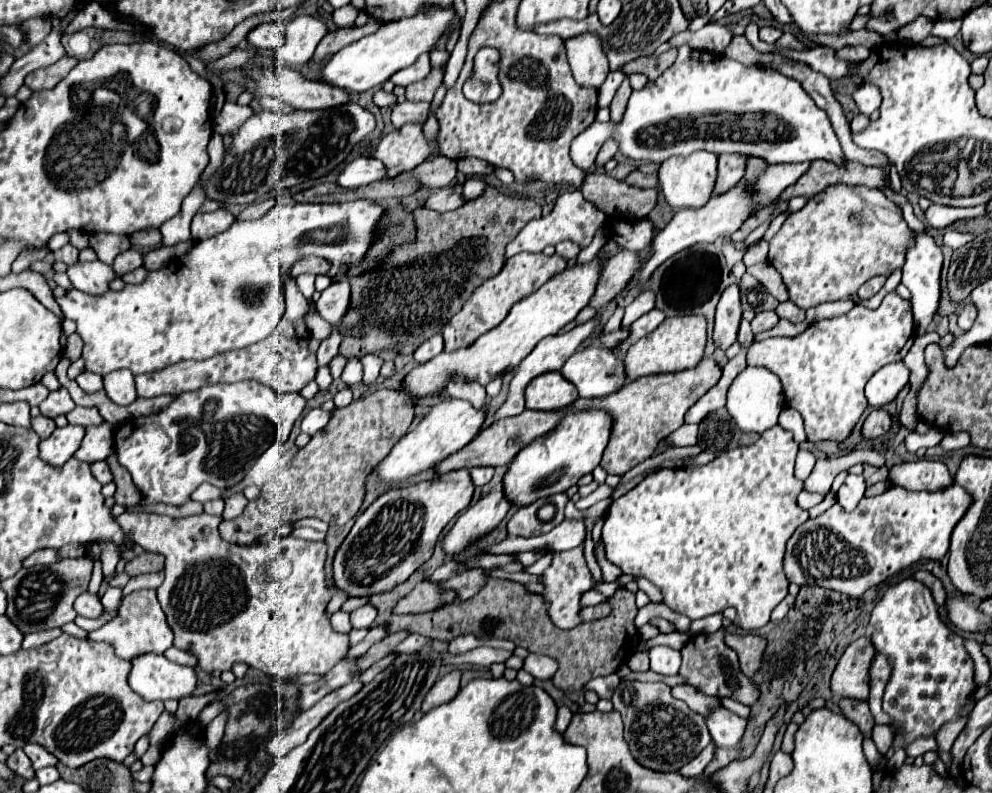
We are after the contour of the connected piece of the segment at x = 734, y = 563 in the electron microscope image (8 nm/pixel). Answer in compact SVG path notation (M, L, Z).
M772 427L766 433L762 433L762 437L750 445L750 447L736 447L734 451L728 451L720 457L716 457L712 463L708 465L700 465L700 467L686 467L686 469L662 469L650 477L646 477L640 485L636 485L632 491L628 491L624 497L612 501L608 513L606 513L606 521L604 521L604 529L602 529L602 541L604 541L604 551L606 551L606 559L620 567L624 573L632 573L632 575L642 575L648 581L652 581L664 595L664 603L694 619L702 619L714 613L722 613L726 607L734 607L738 613L738 621L736 625L744 631L754 631L764 627L770 621L770 613L772 609L788 595L788 579L784 575L782 569L782 561L784 561L784 551L786 551L786 541L792 537L792 533L808 519L808 511L802 511L796 505L796 497L802 491L804 483L800 479L794 477L794 459L798 453L798 443L794 443L792 433L784 431L782 427Z

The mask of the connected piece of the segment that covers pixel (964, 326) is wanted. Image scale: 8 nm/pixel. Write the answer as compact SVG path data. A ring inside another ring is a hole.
M968 303L968 305L964 305L964 309L958 315L958 327L962 331L970 331L974 321L976 321L976 307L972 303Z

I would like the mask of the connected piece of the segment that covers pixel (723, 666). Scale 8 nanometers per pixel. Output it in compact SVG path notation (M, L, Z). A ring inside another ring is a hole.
M724 629L706 635L700 633L696 637L692 637L686 647L680 651L682 655L682 667L680 667L680 675L684 679L688 679L690 685L694 685L698 691L702 691L704 695L718 695L718 697L730 697L738 700L744 705L752 706L759 698L760 690L756 687L738 667L738 657L736 653L724 645Z

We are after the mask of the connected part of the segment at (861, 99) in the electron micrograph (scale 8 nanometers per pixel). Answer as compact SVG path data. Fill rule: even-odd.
M858 85L852 91L852 99L864 115L872 115L880 107L880 101L882 101L880 89L874 85Z

